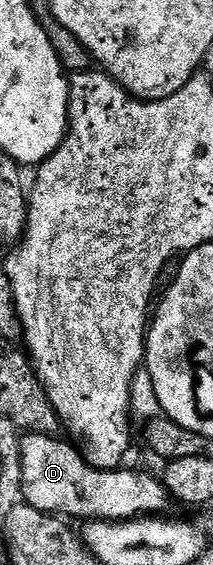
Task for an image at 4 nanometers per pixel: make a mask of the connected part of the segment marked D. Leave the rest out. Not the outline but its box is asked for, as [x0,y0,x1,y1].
[20,432,170,521]

